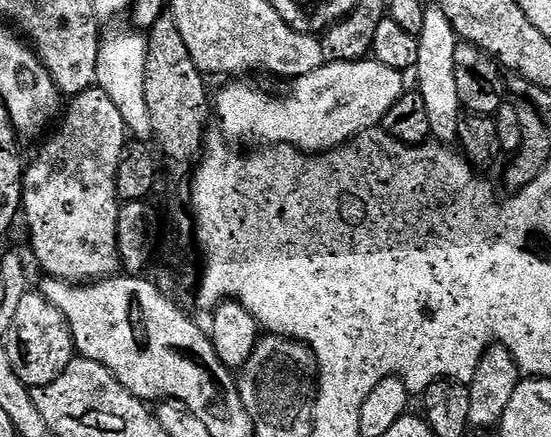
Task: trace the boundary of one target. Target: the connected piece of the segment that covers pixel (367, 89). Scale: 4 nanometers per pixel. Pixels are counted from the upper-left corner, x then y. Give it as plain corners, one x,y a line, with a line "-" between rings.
361,60
358,62
329,62
320,66
314,72
306,72
306,76
295,79
291,83
292,86
288,90
288,94
267,94
264,90
259,90
256,86
247,86
244,82
238,82
242,80
232,80
229,86
224,86
220,91
215,91
214,94
214,118
220,121
219,133
223,135
229,143
240,144
236,142
256,142
252,144
271,144
274,146
293,146
299,150
305,152
323,152
325,150
335,150
337,146
344,145
345,142
352,141
357,134
363,134
366,130
379,127
383,123
386,112
390,112
390,108
394,106
400,97
406,92
406,86
404,86
405,75
399,70
394,68
386,68
386,64
375,60

